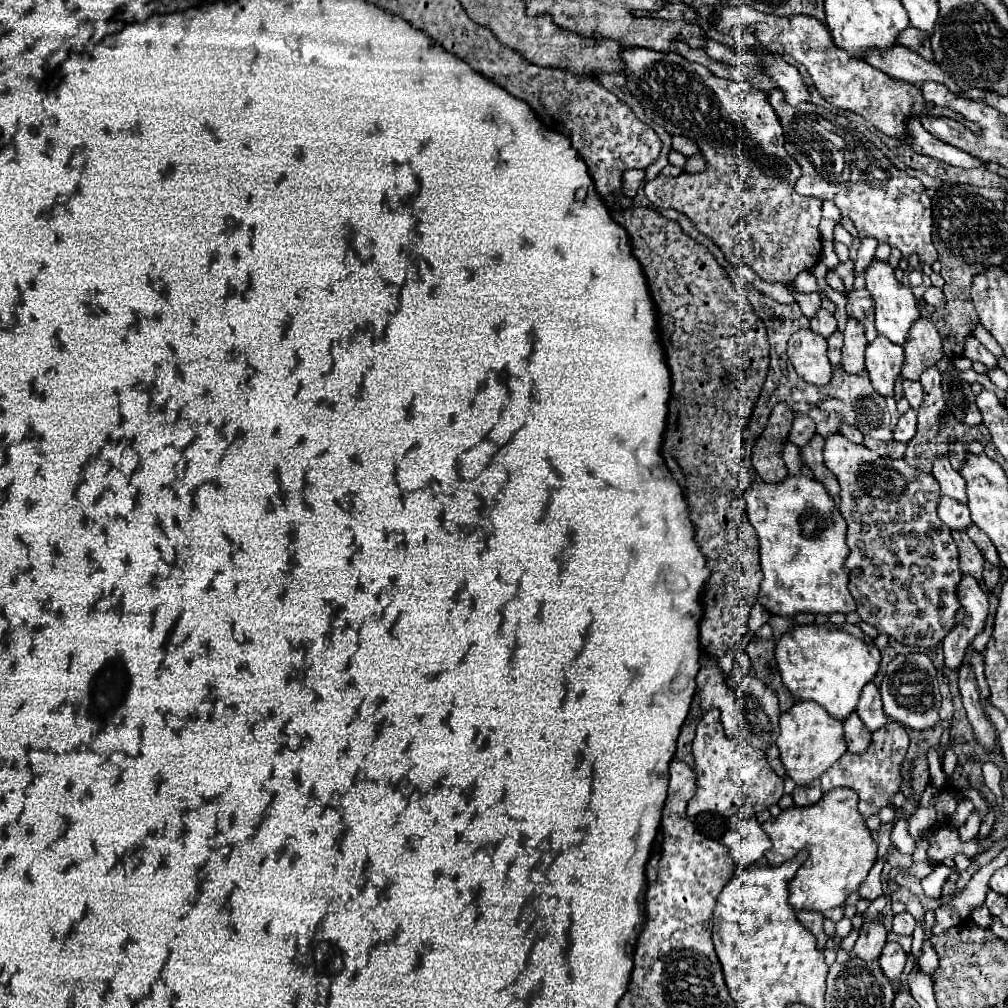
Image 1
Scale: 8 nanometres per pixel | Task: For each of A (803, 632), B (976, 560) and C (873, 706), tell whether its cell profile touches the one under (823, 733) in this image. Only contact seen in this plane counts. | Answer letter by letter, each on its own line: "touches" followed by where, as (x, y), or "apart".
A: touches (821, 707)
B: apart
C: apart

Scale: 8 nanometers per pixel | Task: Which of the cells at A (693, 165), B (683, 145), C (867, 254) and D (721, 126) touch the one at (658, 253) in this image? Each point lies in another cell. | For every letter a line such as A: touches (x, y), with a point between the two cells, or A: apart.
A: apart
B: apart
C: apart
D: touches (654, 207)

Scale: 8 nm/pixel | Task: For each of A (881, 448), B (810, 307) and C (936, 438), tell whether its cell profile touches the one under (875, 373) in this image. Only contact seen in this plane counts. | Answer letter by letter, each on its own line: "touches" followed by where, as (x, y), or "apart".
A: apart
B: apart
C: apart

